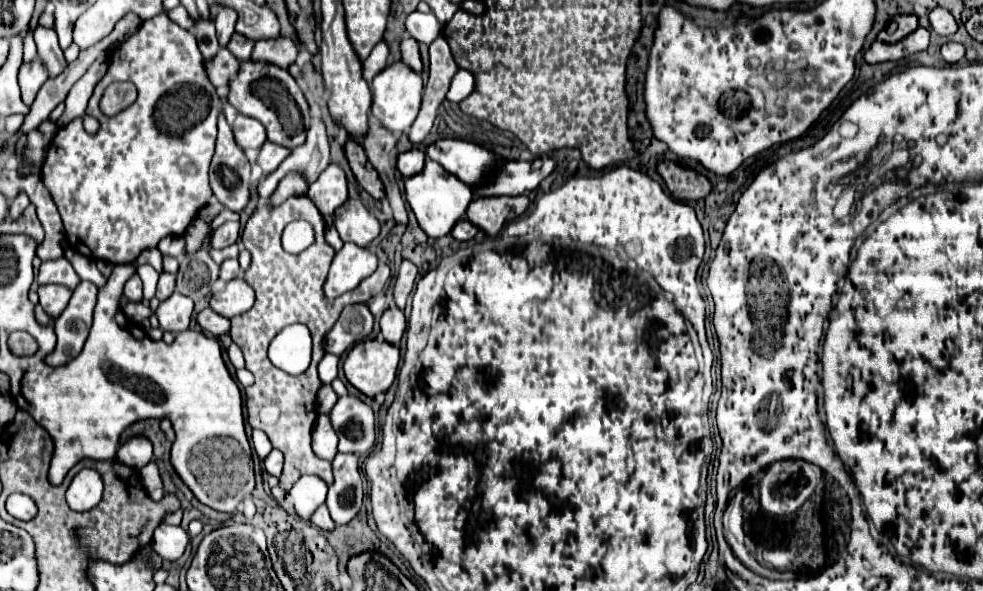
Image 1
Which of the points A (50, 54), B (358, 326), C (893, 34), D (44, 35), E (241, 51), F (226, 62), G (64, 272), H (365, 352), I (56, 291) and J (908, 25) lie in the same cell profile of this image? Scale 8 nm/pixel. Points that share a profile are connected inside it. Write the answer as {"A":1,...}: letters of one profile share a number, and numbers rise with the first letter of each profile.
{"A":1,"B":2,"C":3,"D":1,"E":4,"F":5,"G":6,"H":7,"I":8,"J":3}

